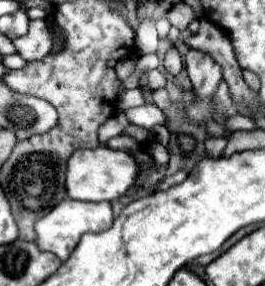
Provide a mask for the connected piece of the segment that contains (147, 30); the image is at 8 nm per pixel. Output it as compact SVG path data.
M144 19L136 31L136 47L140 51L140 55L146 53L156 53L158 47L158 33L156 33L156 25L152 19Z

